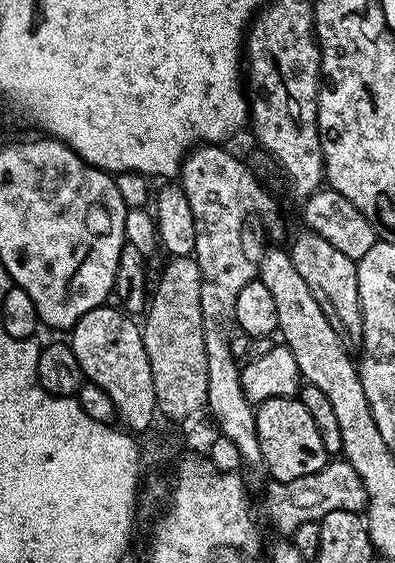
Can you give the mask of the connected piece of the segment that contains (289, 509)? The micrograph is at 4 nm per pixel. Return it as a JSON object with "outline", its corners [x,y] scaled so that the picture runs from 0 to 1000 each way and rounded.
{"outline":[[[866,815],[830,817],[828,826],[792,844],[772,844],[739,854],[689,854],[676,860],[676,911],[686,925],[709,940],[709,948],[744,948],[747,940],[775,925],[815,925],[833,908],[884,908],[909,911],[929,895],[904,837],[881,819]]]}

